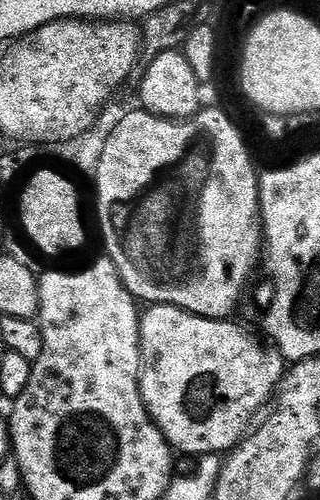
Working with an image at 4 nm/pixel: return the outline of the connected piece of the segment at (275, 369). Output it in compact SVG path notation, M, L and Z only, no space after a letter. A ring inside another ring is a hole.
M153 305L146 311L141 315L140 381L141 399L150 419L165 434L174 452L200 457L232 451L250 430L253 414L274 398L285 377L287 361L280 351L260 347L233 321L205 319L178 307Z

